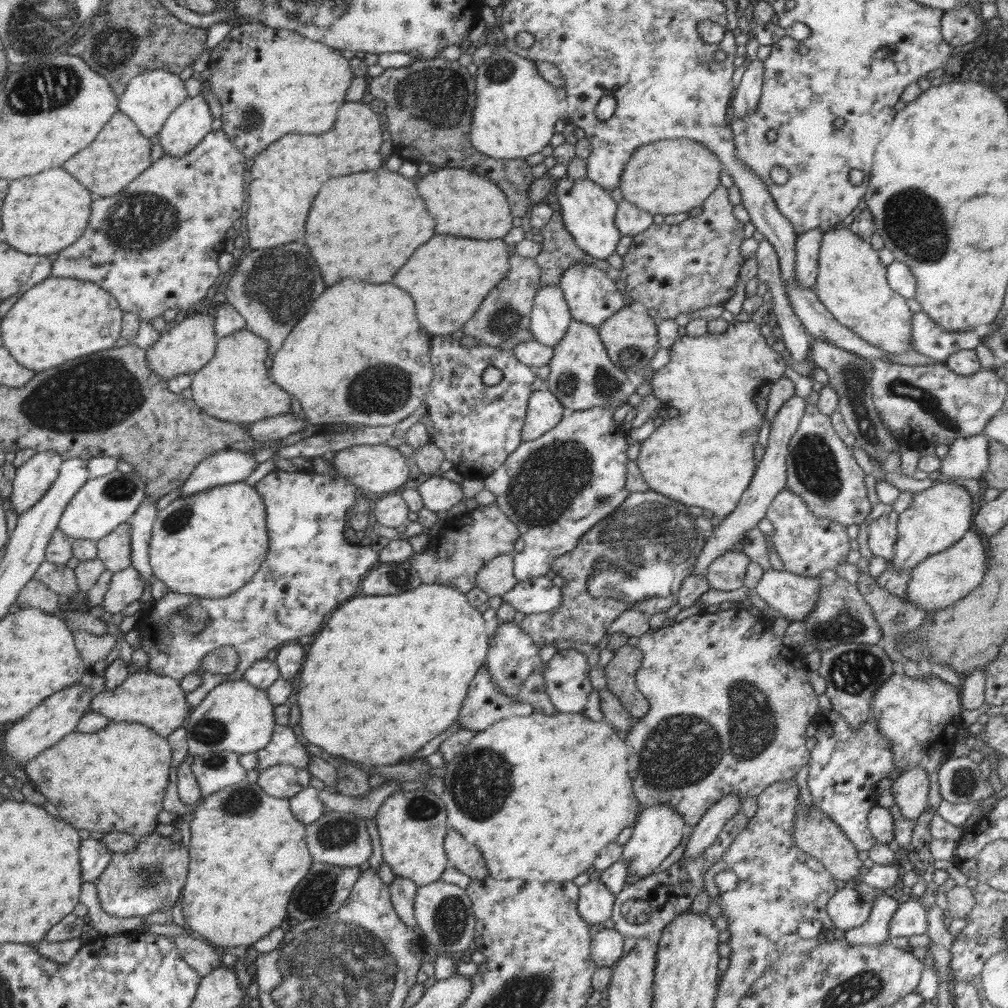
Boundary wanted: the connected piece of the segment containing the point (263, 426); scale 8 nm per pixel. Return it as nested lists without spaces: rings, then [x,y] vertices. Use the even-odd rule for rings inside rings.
[[[290,412],[289,414],[262,418],[260,421],[252,423],[248,428],[248,434],[256,442],[276,441],[298,433],[307,426],[307,419],[300,420]]]

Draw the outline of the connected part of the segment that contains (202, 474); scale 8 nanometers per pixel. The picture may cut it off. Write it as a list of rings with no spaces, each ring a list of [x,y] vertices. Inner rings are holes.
[[[240,451],[217,452],[199,462],[198,466],[192,470],[190,476],[186,479],[186,482],[180,486],[180,494],[178,496],[184,497],[198,491],[204,491],[208,488],[214,487],[214,485],[244,481],[250,476],[252,470],[258,468],[258,464],[258,461],[254,459],[254,454],[252,453]]]

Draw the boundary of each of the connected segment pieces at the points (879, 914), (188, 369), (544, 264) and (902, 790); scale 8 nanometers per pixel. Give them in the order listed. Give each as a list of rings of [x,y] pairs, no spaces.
[[[880,892],[874,902],[868,920],[862,926],[856,926],[846,930],[844,939],[850,946],[878,946],[889,942],[888,926],[899,908],[900,901]]]
[[[208,308],[199,315],[187,317],[168,331],[163,331],[160,338],[146,349],[148,367],[166,380],[180,374],[194,374],[202,368],[216,352],[219,338],[214,329],[214,313]]]
[[[559,208],[554,209],[553,216],[540,229],[539,238],[542,252],[534,258],[541,269],[539,287],[558,286],[561,275],[576,263],[592,264],[603,271],[611,266],[607,260],[598,260],[576,246],[574,237],[566,230]]]
[[[922,768],[904,771],[890,787],[893,800],[900,807],[902,815],[912,820],[917,820],[928,808],[929,790],[930,777]]]

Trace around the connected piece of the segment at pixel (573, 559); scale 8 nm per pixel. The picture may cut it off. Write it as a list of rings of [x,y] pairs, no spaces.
[[[652,490],[628,494],[612,515],[600,520],[578,540],[574,550],[558,556],[550,564],[552,572],[566,579],[560,587],[562,604],[550,612],[526,615],[520,623],[522,631],[539,649],[544,645],[554,645],[558,639],[597,646],[618,618],[622,606],[630,603],[633,603],[630,609],[641,606],[642,611],[651,617],[653,612],[666,611],[676,604],[683,580],[694,572],[694,564],[707,538],[707,533],[697,527],[696,517],[688,511],[688,507]]]

